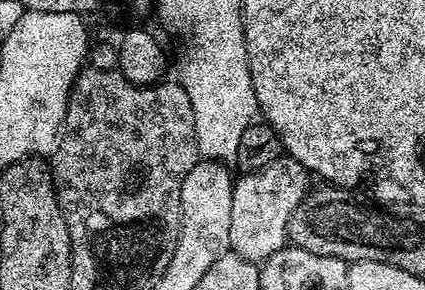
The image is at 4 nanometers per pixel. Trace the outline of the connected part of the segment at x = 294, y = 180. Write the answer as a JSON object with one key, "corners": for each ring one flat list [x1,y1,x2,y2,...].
{"corners":[[276,158,266,168,241,173,232,187,230,204,230,250,248,262,263,264,288,242,290,212,308,195,310,175,298,160]]}

